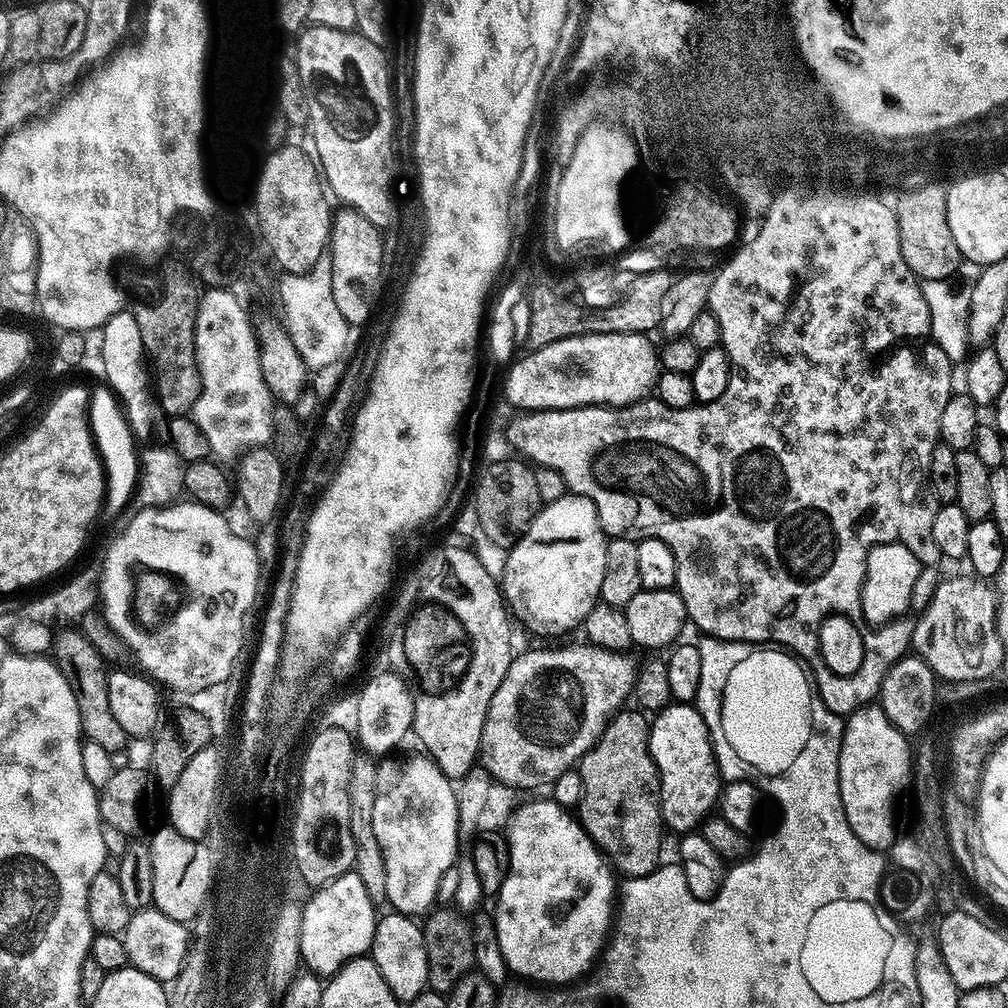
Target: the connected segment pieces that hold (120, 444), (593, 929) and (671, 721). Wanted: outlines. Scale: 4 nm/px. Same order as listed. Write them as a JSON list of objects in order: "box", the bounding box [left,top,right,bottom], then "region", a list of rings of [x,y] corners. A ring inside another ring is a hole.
[{"box":[89,387,139,516],"region":[[[95,387],[89,397],[89,422],[92,437],[103,464],[105,474],[104,512],[110,516],[116,515],[135,493],[139,479],[138,448],[136,439],[128,426],[125,413],[114,392],[109,387]]]},{"box":[494,798,618,986],"region":[[[551,798],[522,805],[508,824],[506,839],[510,854],[508,877],[494,900],[496,937],[504,965],[513,977],[540,986],[565,986],[579,981],[580,974],[599,957],[610,932],[614,897],[618,892],[613,869],[604,853],[586,834],[579,819]]]},{"box":[648,702,722,834],"region":[[[673,702],[655,713],[648,730],[650,754],[660,772],[660,815],[676,834],[699,829],[706,817],[717,807],[722,791],[722,773],[716,764],[711,734],[695,706]]]}]

